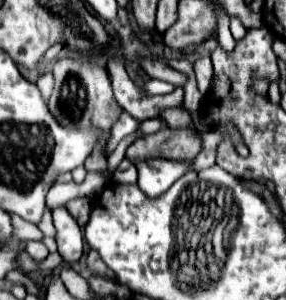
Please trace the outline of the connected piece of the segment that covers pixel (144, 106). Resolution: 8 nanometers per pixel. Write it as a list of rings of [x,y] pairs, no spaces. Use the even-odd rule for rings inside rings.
[[[109,59],[107,63],[109,75],[113,81],[113,93],[117,103],[131,113],[131,117],[137,117],[139,121],[159,117],[159,113],[167,107],[181,107],[183,105],[183,89],[175,87],[169,95],[157,95],[157,97],[145,97],[141,89],[131,81],[123,67],[123,59]]]

